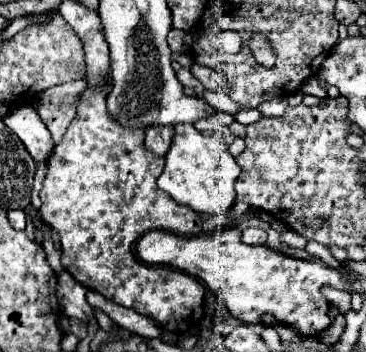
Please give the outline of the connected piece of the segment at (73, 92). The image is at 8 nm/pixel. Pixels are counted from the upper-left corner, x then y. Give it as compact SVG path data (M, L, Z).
M80 79L80 81L48 87L34 101L34 109L38 111L40 119L48 127L48 131L52 133L54 143L58 143L62 139L62 135L66 133L66 127L68 127L68 123L72 121L72 117L76 113L74 111L76 97L84 89L86 89L86 81Z

